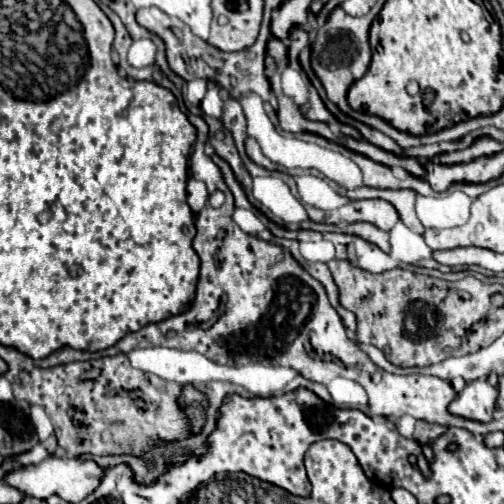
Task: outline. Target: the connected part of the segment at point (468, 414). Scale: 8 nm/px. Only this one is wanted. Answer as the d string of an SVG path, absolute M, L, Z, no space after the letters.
M474 380L472 384L466 384L466 388L452 400L448 412L466 420L490 422L496 410L496 396L498 390L490 386L486 380Z

